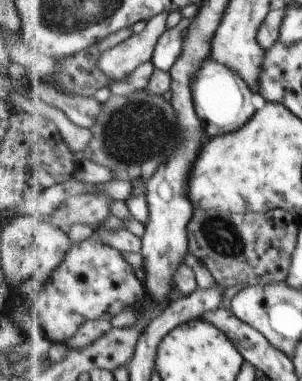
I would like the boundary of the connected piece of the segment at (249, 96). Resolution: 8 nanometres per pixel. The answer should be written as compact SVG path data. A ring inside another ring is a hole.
M214 57L208 58L202 64L202 70L196 74L192 82L192 90L198 116L206 124L210 138L242 130L259 112L254 104L255 90L252 90L243 76L234 72L233 68L224 66L224 63L218 62Z

